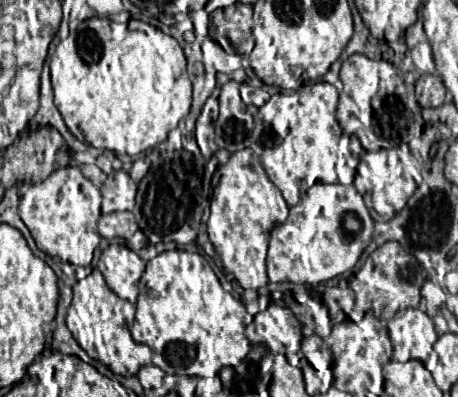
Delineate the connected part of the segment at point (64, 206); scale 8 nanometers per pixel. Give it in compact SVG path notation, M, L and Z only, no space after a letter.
M66 166L52 172L48 180L30 186L20 200L20 218L42 252L58 256L74 266L88 266L92 252L100 242L100 236L94 232L100 218L100 202L100 190L80 174L80 168Z

